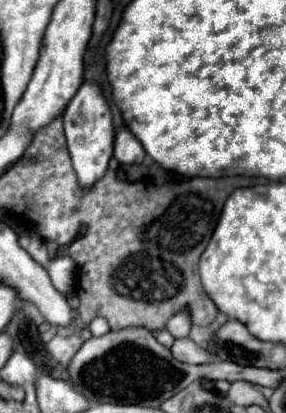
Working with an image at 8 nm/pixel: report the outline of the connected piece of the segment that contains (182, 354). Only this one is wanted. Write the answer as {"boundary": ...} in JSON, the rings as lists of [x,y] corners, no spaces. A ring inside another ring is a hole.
{"boundary":[[[177,339],[171,347],[171,353],[175,359],[183,361],[183,363],[191,363],[191,365],[201,365],[201,363],[209,363],[215,359],[215,353],[197,347],[191,339]]]}

